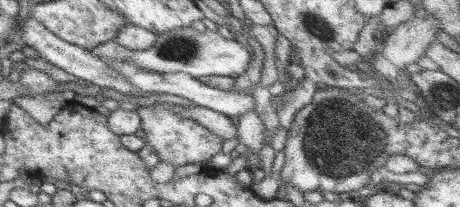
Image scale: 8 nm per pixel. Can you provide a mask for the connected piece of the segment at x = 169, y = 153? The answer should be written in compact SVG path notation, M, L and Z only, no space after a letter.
M163 104L151 106L140 106L135 111L140 118L140 129L145 134L145 145L149 145L161 162L172 164L173 168L184 166L185 164L195 164L202 162L205 164L214 154L221 151L224 141L217 138L216 134L210 133L205 127L199 126L196 122L188 118L181 118L164 108Z

